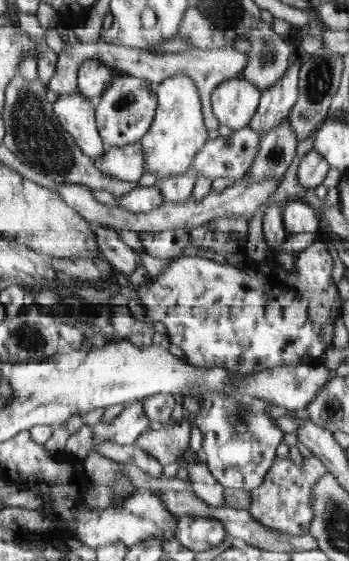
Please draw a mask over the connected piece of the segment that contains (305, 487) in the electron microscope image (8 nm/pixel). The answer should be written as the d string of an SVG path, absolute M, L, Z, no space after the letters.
M315 455L310 458L303 458L302 467L295 465L295 462L291 461L289 457L277 456L264 484L250 493L252 495L250 513L263 525L277 531L292 533L293 535L309 534L314 518L313 493L319 485L319 479L325 477L327 473L329 473L327 466Z

